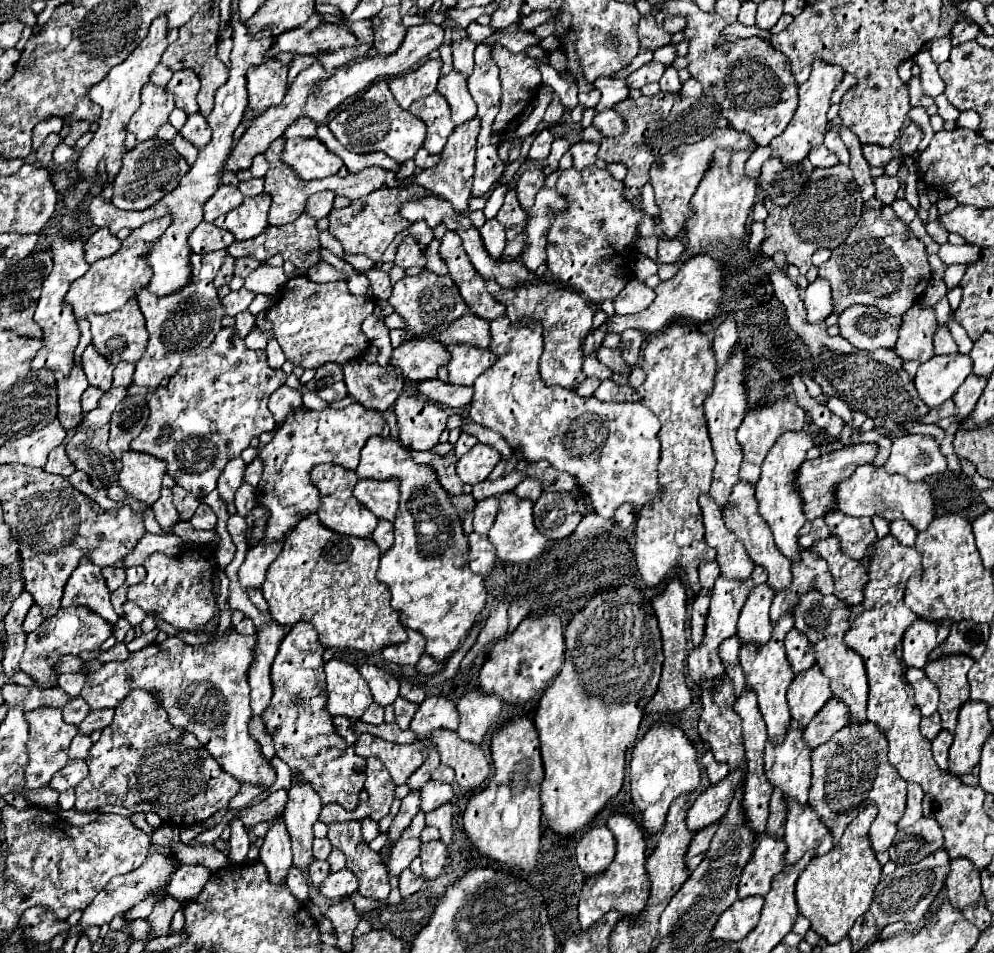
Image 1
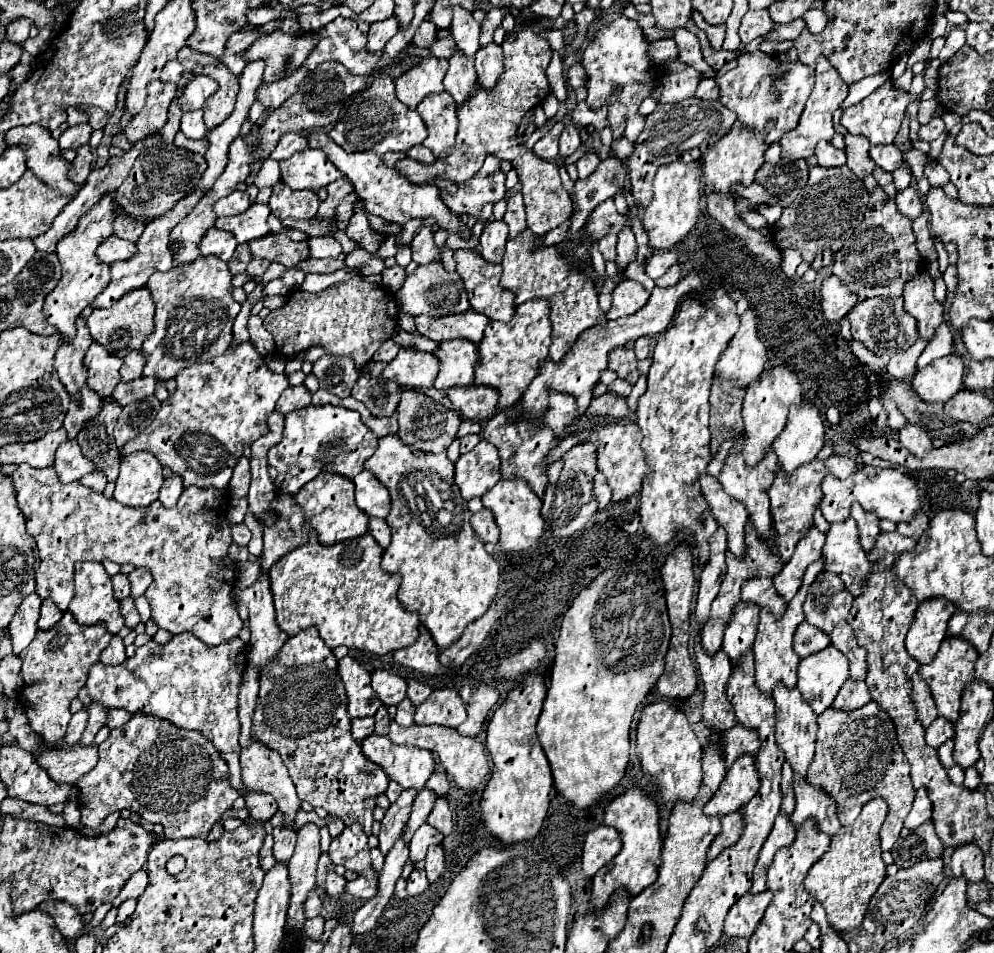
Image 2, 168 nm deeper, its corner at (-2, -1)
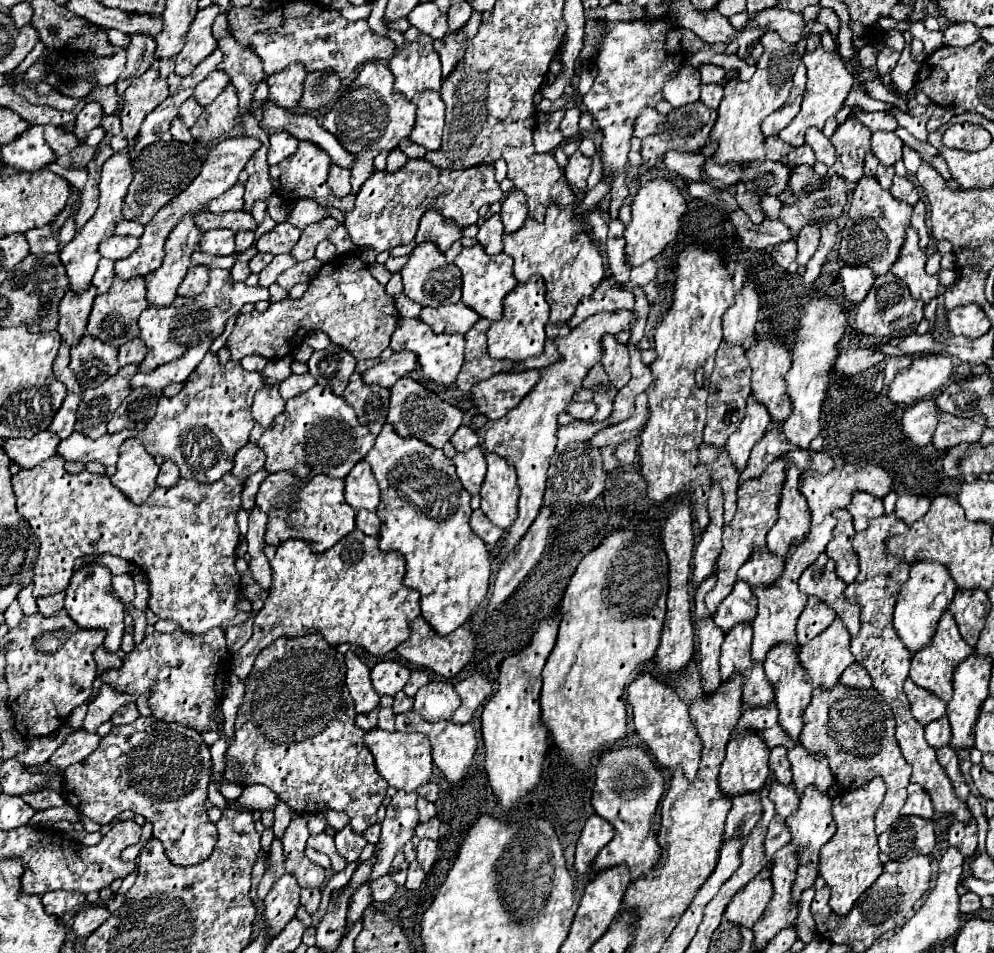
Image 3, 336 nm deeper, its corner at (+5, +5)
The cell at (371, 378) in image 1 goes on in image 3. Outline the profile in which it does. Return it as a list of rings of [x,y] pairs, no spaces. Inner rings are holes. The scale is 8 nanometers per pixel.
[[[355,372],[343,392],[343,398],[355,408],[359,424],[367,426],[373,436],[379,436],[387,418],[389,390],[379,386],[365,386],[361,374]]]

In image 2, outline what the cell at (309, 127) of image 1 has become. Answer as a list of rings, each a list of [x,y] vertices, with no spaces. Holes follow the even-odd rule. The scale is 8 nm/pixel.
[[[288,132],[286,136],[282,136],[274,148],[274,152],[270,154],[270,158],[274,160],[286,160],[292,154],[306,150],[308,148],[308,136],[304,132]]]

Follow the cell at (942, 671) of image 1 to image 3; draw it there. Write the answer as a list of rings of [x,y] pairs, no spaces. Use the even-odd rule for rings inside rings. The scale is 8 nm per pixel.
[[[947,610],[941,620],[939,620],[939,626],[937,626],[937,632],[931,640],[931,644],[927,644],[925,648],[921,648],[919,652],[915,652],[913,660],[911,660],[911,680],[921,686],[921,688],[927,688],[931,690],[935,696],[939,696],[943,702],[949,702],[951,696],[953,696],[953,684],[951,684],[951,678],[953,678],[953,670],[955,666],[959,666],[963,660],[967,660],[967,656],[973,652],[973,648],[961,638],[959,630],[957,630],[957,624],[951,616],[951,612]]]

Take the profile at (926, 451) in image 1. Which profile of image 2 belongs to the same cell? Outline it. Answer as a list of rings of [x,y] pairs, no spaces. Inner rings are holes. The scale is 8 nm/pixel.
[[[906,424],[906,428],[898,434],[898,438],[900,438],[900,444],[906,450],[910,450],[916,458],[924,458],[934,448],[926,430],[922,430],[920,426],[914,426],[914,424]]]

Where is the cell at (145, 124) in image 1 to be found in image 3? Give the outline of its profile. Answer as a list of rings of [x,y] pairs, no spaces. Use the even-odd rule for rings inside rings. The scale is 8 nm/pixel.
[[[151,66],[145,74],[141,74],[131,82],[131,86],[125,90],[119,114],[123,136],[129,142],[137,136],[145,116],[153,112],[167,96],[169,96],[169,84],[159,76],[157,66]]]

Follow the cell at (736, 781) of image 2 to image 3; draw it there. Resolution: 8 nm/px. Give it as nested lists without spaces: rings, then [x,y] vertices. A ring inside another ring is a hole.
[[[739,732],[727,744],[719,786],[727,796],[757,792],[769,776],[769,748],[757,732]]]

